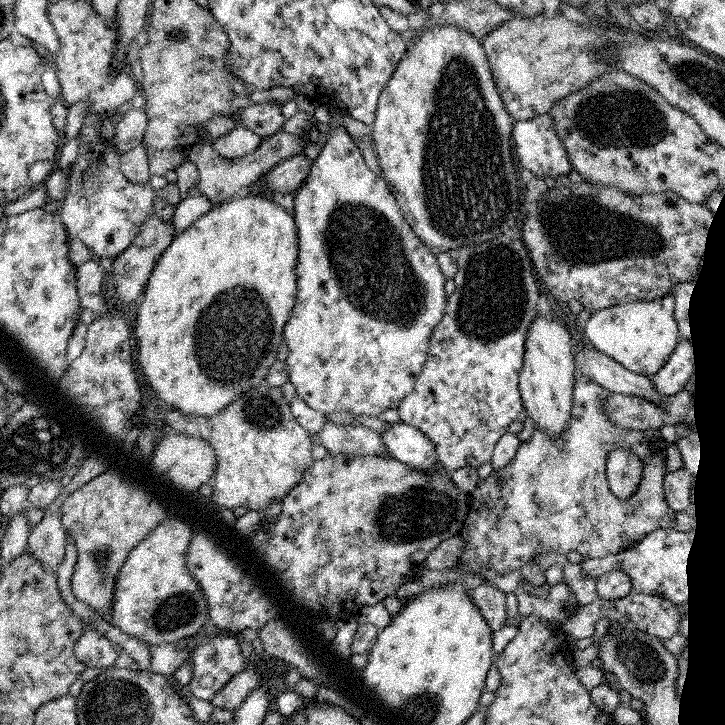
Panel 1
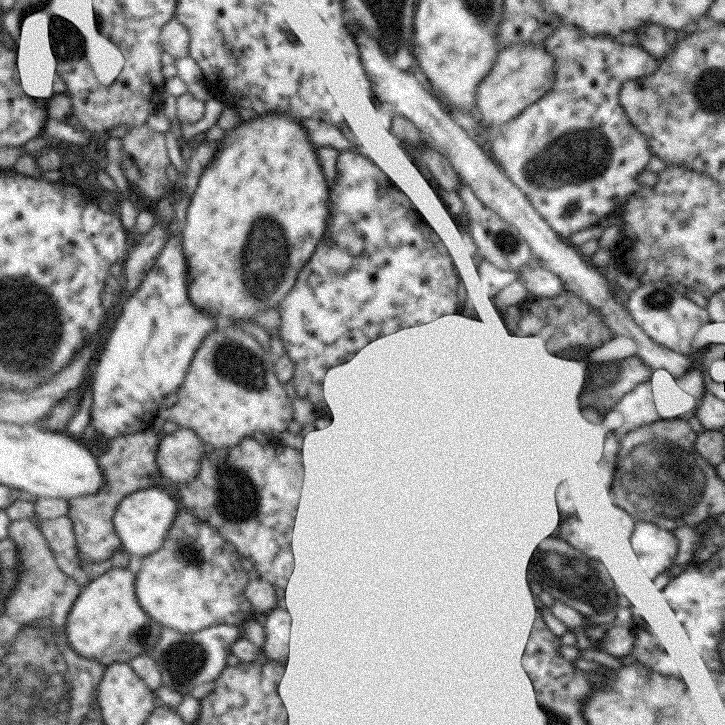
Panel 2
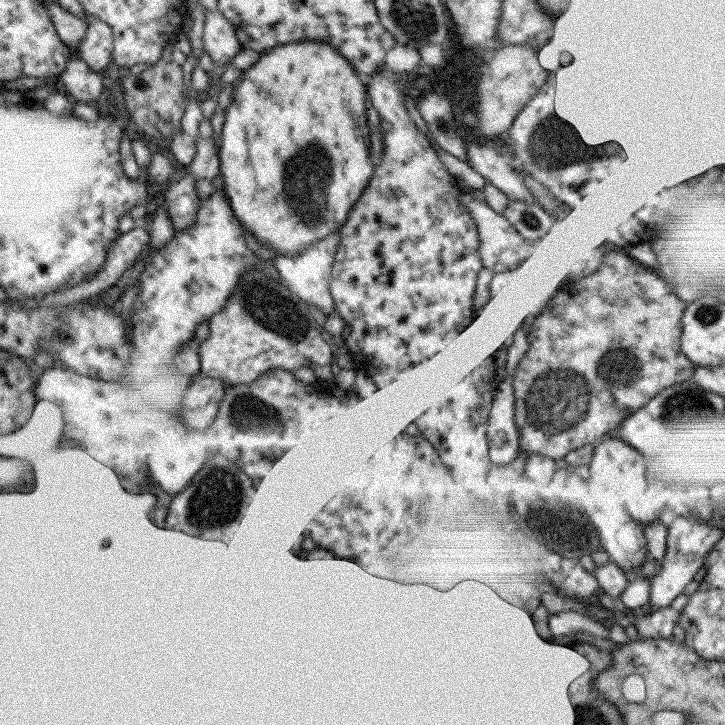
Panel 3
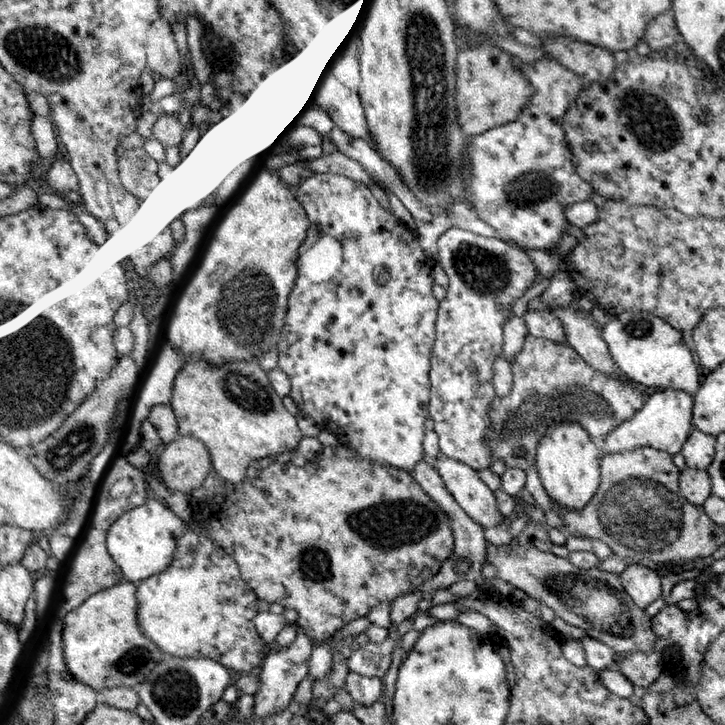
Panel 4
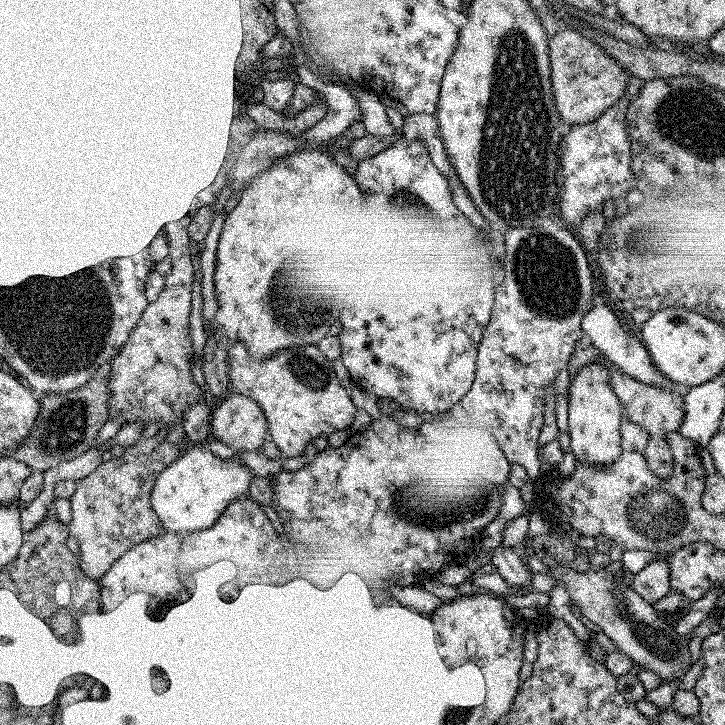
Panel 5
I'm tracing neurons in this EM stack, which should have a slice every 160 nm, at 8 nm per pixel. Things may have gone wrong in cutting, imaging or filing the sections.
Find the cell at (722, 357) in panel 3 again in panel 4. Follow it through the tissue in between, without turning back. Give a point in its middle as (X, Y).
(650, 351)

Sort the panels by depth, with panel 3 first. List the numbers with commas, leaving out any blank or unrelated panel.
3, 2, 4, 5, 1

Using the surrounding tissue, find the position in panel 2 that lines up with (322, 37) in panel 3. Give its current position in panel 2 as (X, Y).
(284, 88)

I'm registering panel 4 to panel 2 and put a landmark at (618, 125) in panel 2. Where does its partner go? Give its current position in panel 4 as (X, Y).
(573, 157)

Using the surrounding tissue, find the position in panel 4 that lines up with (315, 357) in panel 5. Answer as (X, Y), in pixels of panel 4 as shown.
(270, 390)

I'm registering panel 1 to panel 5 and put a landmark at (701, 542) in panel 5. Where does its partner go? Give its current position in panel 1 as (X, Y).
(660, 535)

